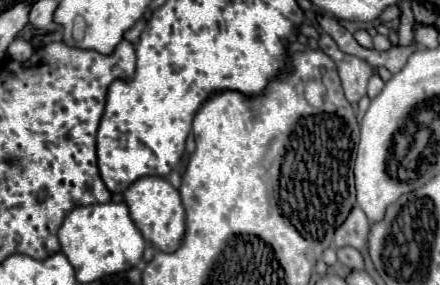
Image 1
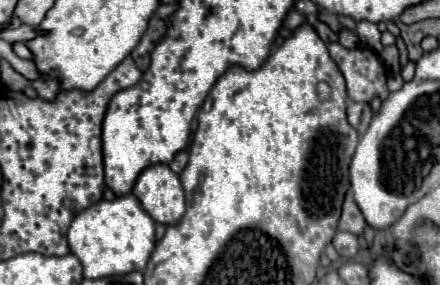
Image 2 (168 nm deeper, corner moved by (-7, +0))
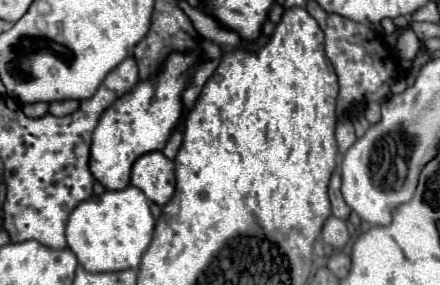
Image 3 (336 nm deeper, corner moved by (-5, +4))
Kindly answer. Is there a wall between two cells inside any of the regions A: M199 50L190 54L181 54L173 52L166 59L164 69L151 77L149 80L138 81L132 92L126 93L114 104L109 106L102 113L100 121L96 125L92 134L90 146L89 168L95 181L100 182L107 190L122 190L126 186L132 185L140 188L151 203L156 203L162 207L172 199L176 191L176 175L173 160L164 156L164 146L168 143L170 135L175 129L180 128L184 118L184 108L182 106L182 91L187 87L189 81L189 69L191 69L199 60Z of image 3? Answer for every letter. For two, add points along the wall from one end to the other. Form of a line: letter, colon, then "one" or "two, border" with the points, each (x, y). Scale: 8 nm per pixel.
A: two, border (160, 151), (155, 149), (144, 153), (131, 166), (130, 184)

